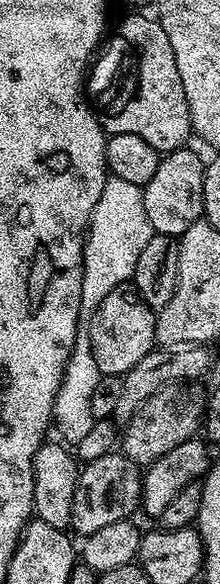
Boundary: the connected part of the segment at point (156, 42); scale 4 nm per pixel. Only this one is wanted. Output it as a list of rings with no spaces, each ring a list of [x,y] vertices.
[[[128,16],[117,26],[116,32],[120,37],[109,46],[108,53],[97,62],[96,69],[94,64],[86,84],[86,92],[94,101],[100,126],[105,133],[138,134],[138,138],[150,142],[150,146],[154,146],[161,154],[167,154],[176,148],[185,147],[193,130],[190,110],[186,106],[186,90],[182,90],[182,78],[178,74],[178,62],[174,58],[170,38],[166,38],[166,30],[159,19],[149,16]]]

